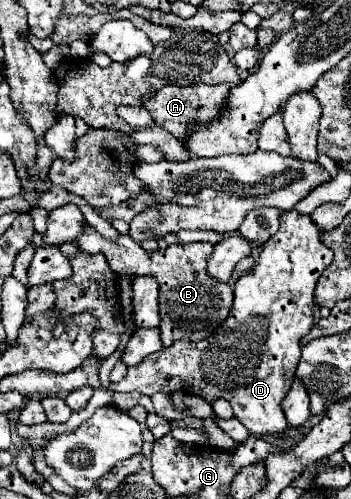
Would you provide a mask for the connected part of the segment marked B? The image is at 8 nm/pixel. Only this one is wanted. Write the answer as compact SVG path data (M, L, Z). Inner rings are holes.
M92 227L86 229L84 235L78 237L80 249L86 253L104 253L108 265L118 275L144 277L150 275L160 285L160 337L162 345L170 347L174 341L200 341L210 337L222 321L228 317L232 309L234 291L228 283L212 281L208 277L208 257L212 255L212 243L186 243L186 245L170 245L164 251L144 251L132 237L120 235L116 243L104 239Z

